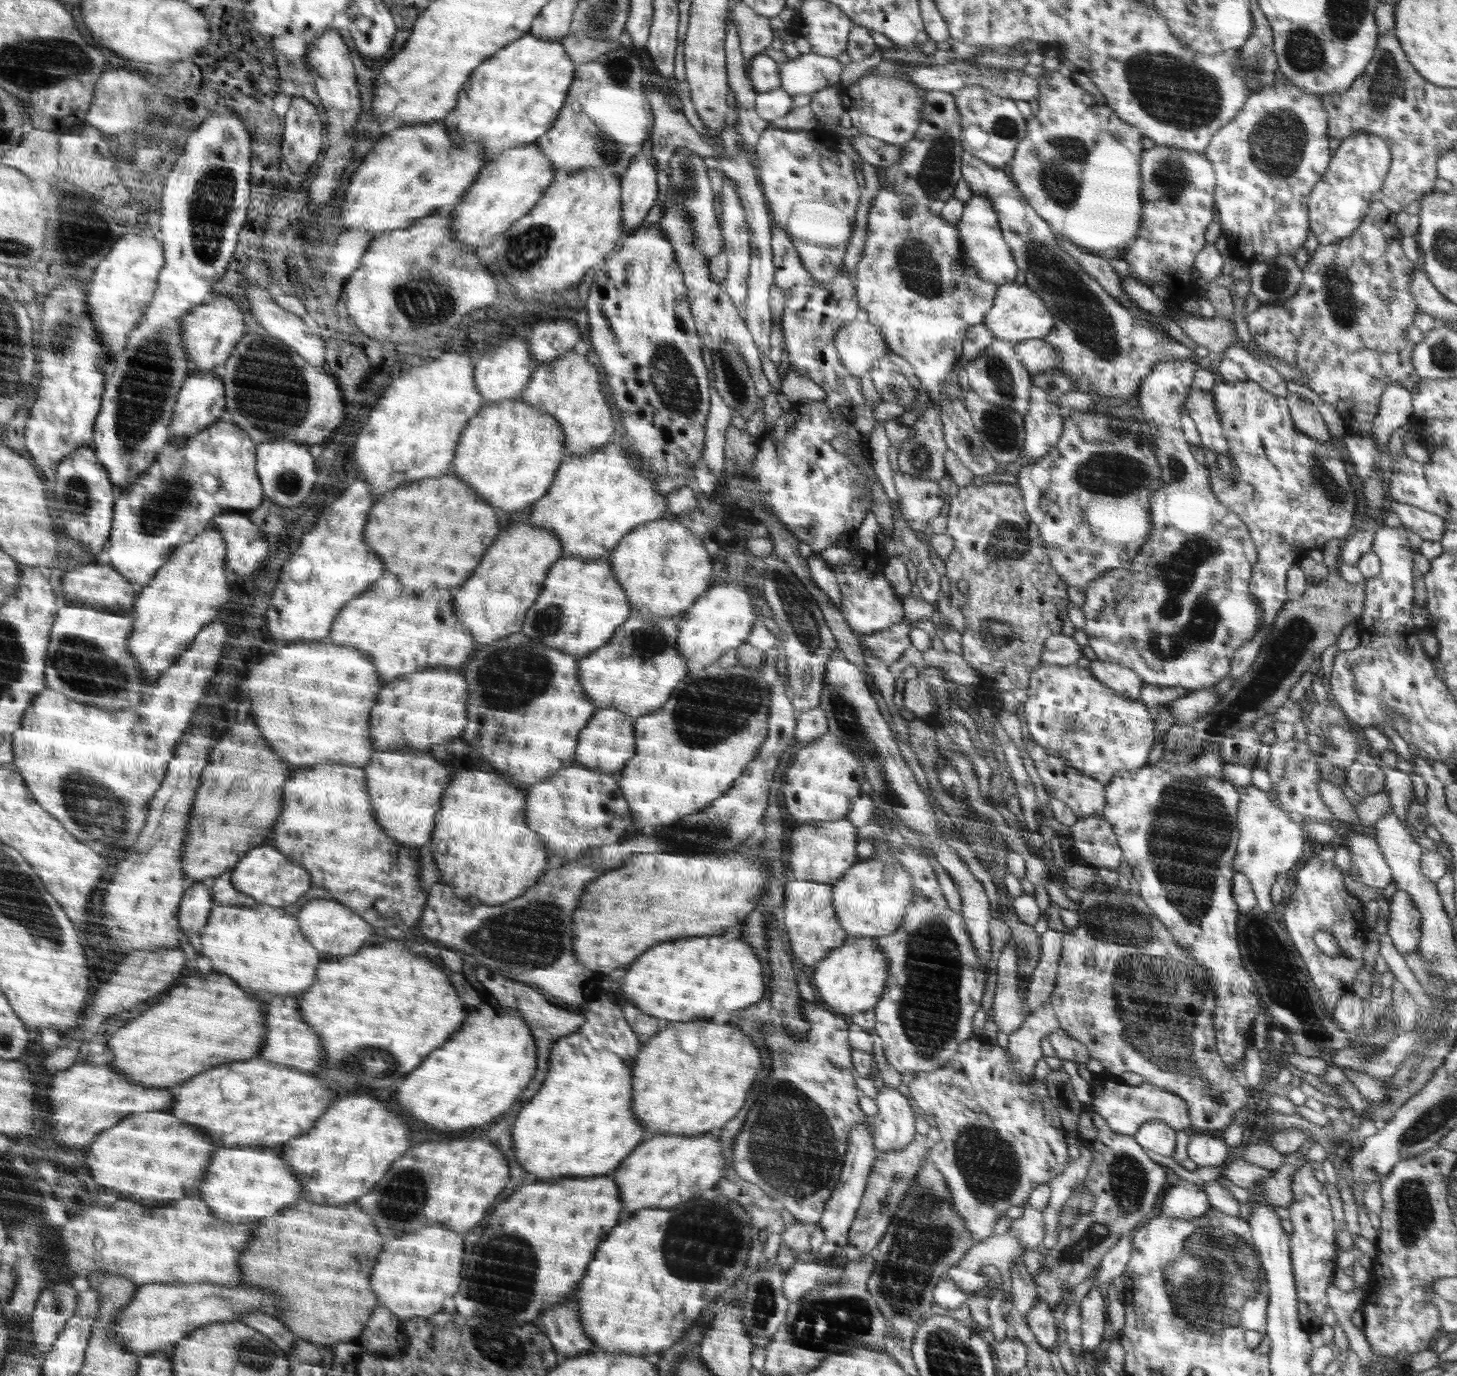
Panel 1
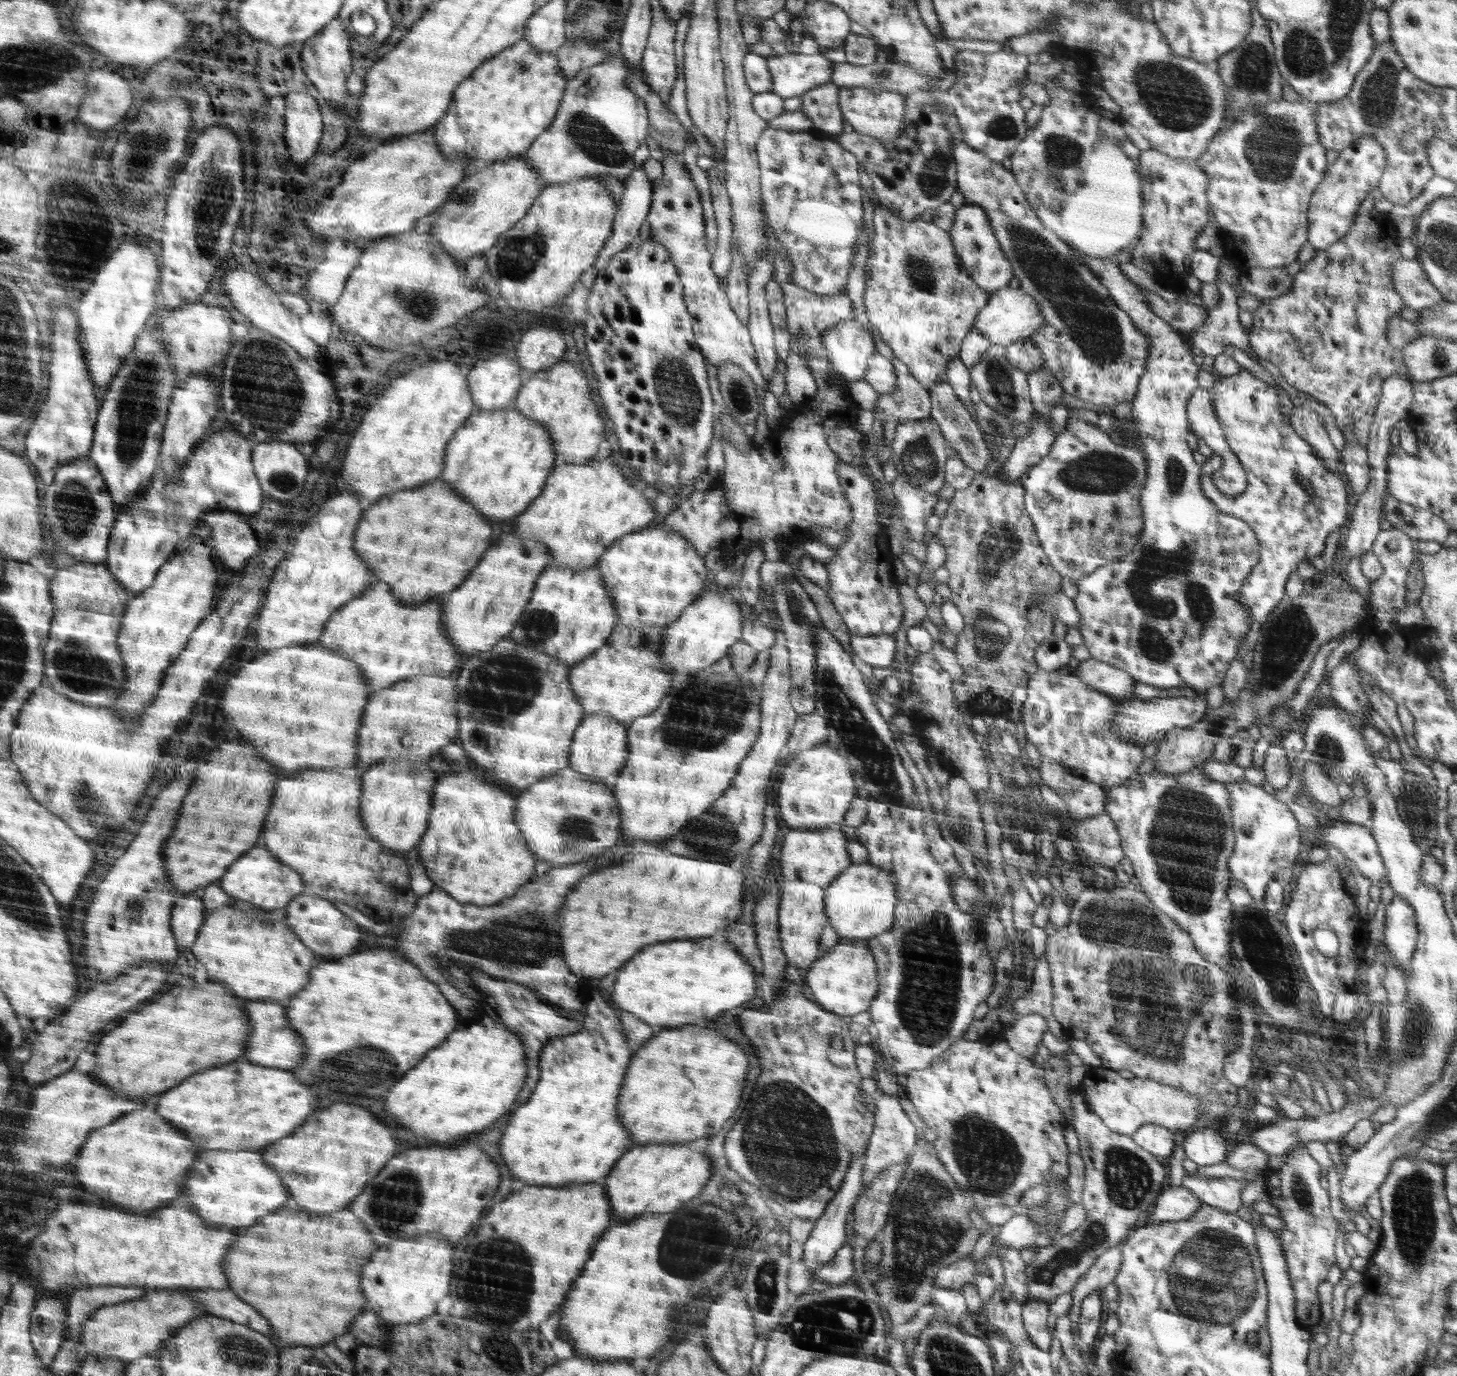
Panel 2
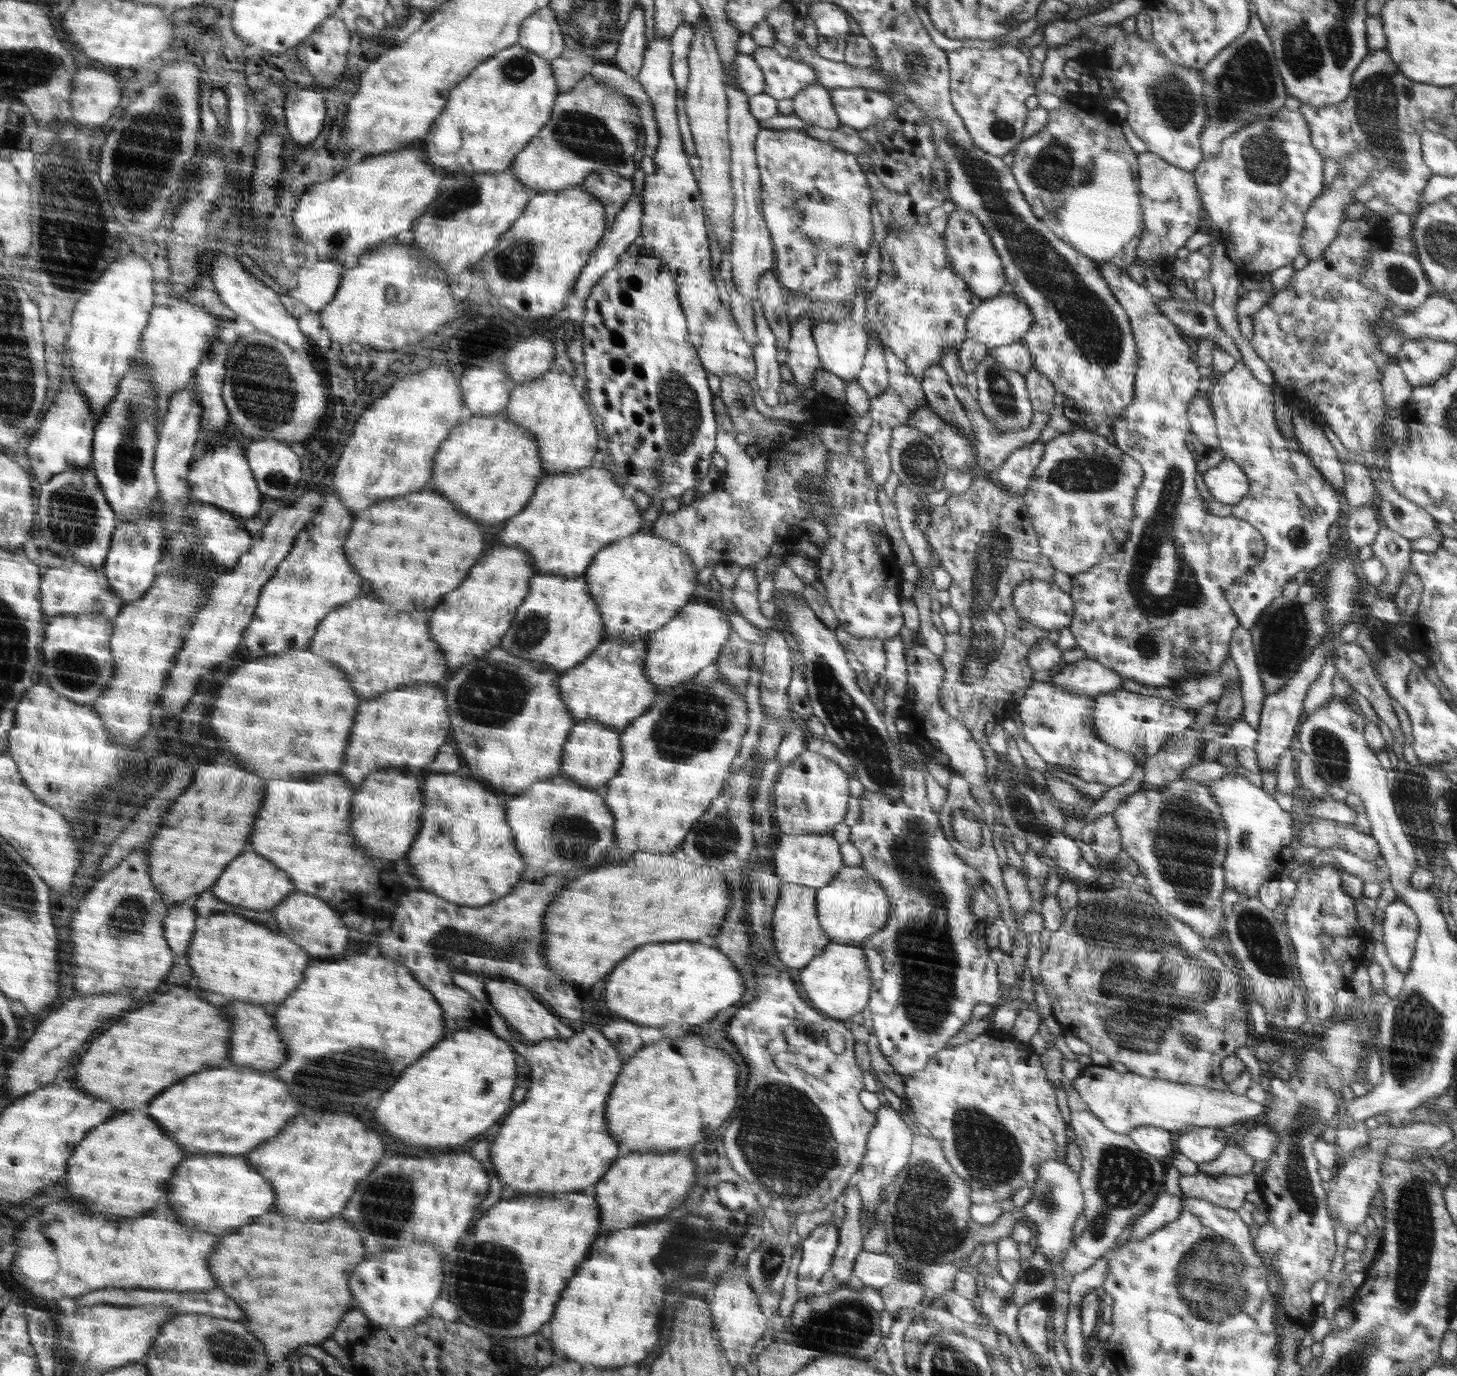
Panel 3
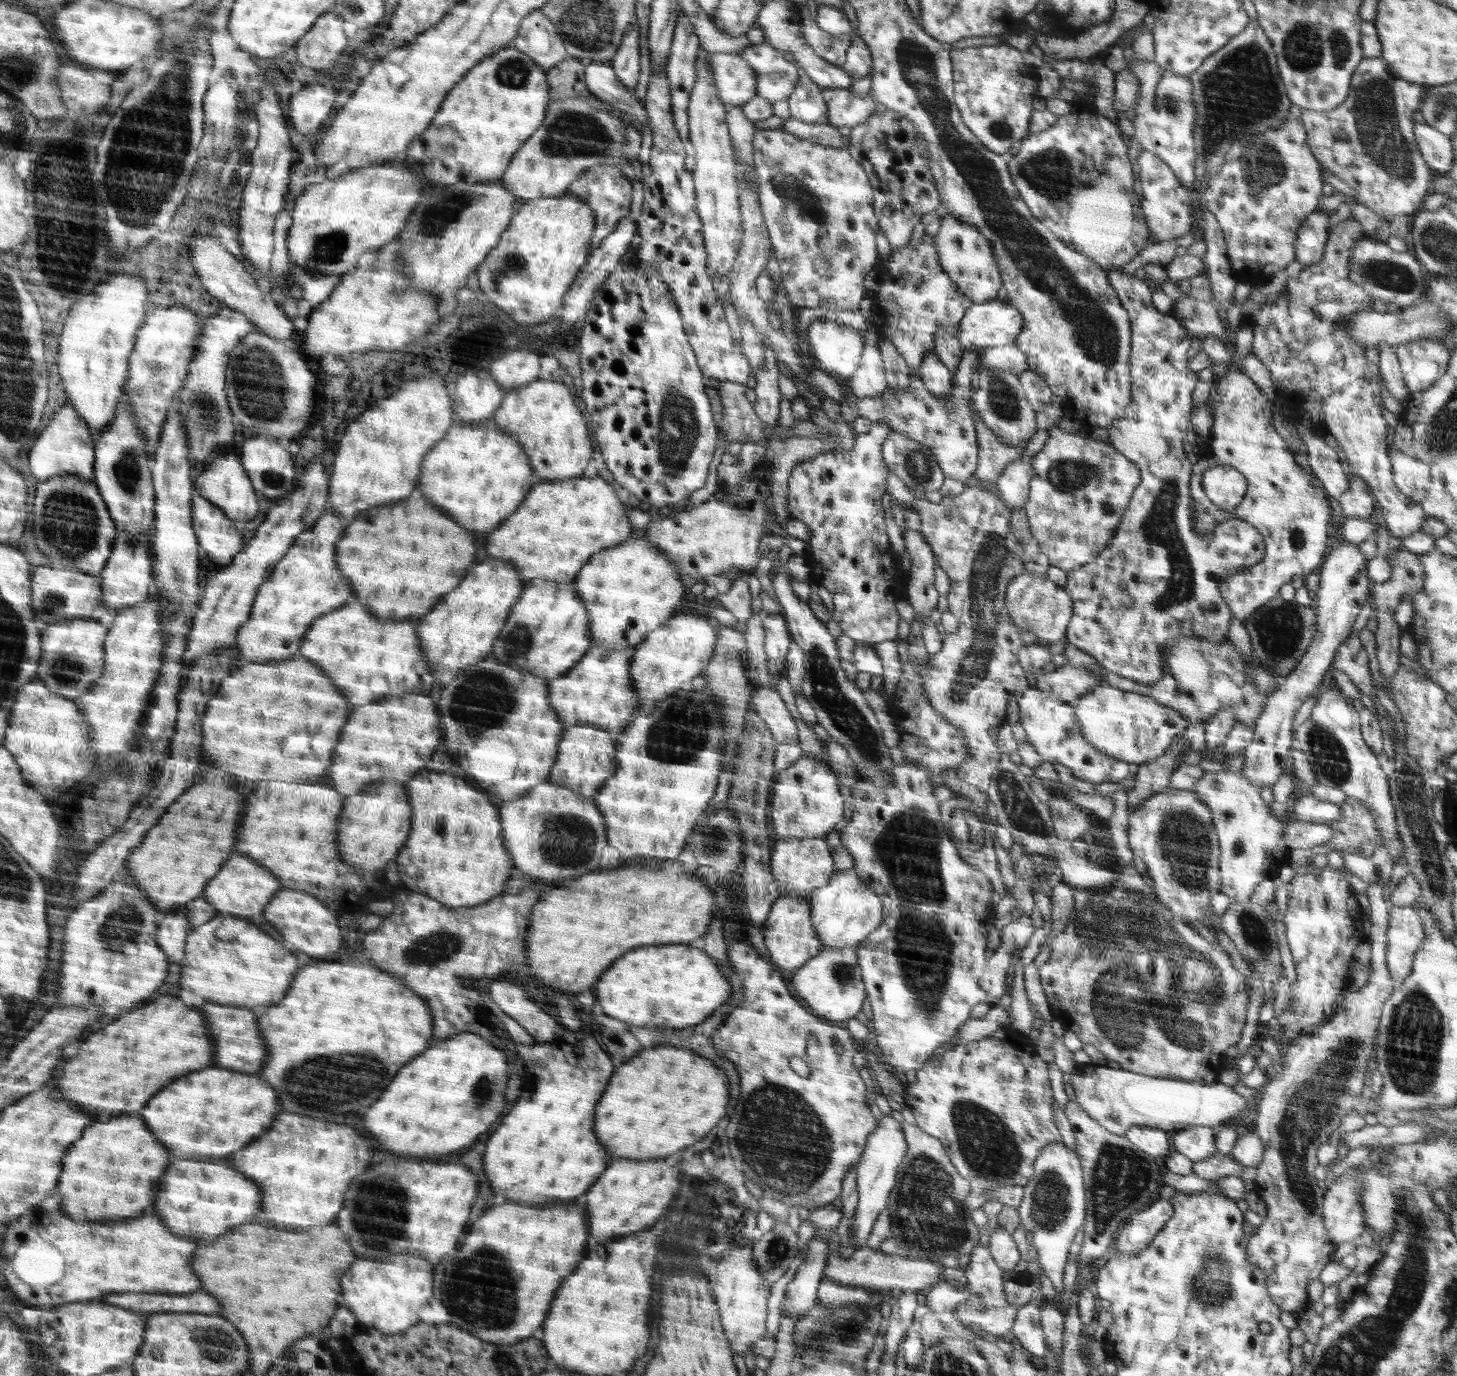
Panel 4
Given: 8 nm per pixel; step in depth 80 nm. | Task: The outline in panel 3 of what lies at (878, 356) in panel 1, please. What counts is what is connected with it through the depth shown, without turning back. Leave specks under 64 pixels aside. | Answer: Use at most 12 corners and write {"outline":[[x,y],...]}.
{"outline":[[852,318],[814,325],[820,368],[850,382],[869,336]]}

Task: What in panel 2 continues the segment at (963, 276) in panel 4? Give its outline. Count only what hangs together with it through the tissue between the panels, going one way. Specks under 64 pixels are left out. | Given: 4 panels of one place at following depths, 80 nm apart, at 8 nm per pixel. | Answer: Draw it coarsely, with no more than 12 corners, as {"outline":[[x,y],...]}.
{"outline":[[978,204],[956,209],[953,250],[976,286],[994,294],[1013,266]]}

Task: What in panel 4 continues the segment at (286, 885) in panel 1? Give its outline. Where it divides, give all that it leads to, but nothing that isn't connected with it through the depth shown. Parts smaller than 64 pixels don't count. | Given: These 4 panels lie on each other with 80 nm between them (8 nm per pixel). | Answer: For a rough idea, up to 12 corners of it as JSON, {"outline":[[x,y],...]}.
{"outline":[[235,852],[202,896],[220,915],[258,920],[284,890]]}

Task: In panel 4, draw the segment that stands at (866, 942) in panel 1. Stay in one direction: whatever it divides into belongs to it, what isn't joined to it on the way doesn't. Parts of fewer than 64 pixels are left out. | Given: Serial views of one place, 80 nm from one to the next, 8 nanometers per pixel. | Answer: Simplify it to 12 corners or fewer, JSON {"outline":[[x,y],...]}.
{"outline":[[824,948],[791,986],[814,1015],[843,1023],[867,998],[858,953]]}

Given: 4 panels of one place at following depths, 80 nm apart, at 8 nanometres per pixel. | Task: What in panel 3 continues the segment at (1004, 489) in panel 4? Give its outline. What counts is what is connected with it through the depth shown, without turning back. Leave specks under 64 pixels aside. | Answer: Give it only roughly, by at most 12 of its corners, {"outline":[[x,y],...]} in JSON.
{"outline":[[1036,439],[1017,448],[993,479],[1012,495],[1024,497],[1042,458]]}

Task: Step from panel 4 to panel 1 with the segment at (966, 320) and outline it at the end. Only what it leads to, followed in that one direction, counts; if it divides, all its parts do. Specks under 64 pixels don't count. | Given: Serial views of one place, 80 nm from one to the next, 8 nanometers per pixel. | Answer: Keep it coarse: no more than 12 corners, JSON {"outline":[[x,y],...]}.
{"outline":[[1026,284],[998,287],[982,323],[995,339],[1044,338],[1054,318]]}

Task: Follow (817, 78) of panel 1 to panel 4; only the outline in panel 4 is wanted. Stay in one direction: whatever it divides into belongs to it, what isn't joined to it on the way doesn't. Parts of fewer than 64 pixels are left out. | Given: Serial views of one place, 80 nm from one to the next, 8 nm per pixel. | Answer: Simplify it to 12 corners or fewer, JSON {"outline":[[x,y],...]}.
{"outline":[[764,42],[738,54],[758,74],[757,95],[787,100],[798,64]]}

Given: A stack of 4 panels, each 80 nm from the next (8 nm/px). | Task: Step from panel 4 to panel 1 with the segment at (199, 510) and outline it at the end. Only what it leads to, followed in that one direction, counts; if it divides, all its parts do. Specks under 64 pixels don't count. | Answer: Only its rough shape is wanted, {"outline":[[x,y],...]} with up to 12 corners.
{"outline":[[219,514],[230,572],[260,572],[270,546],[247,515]]}

